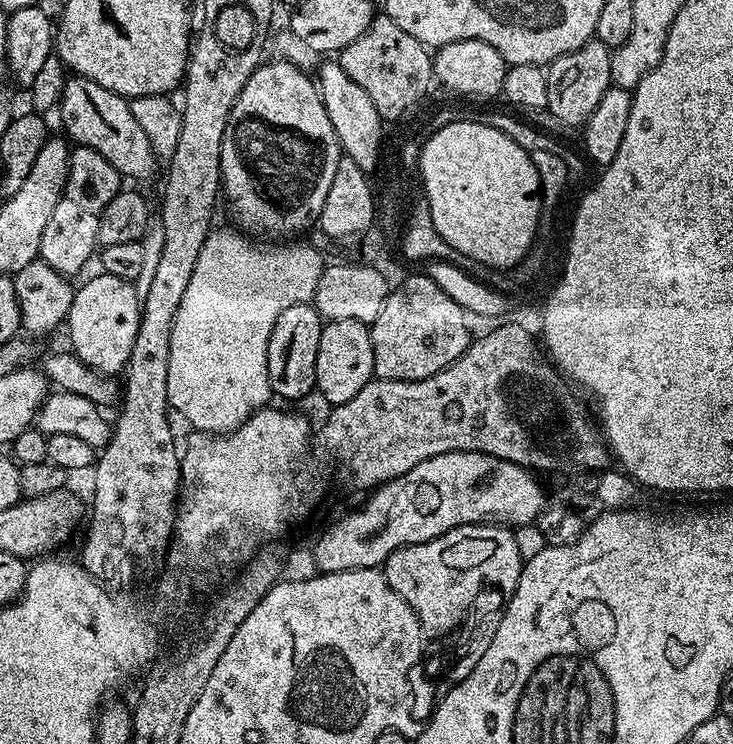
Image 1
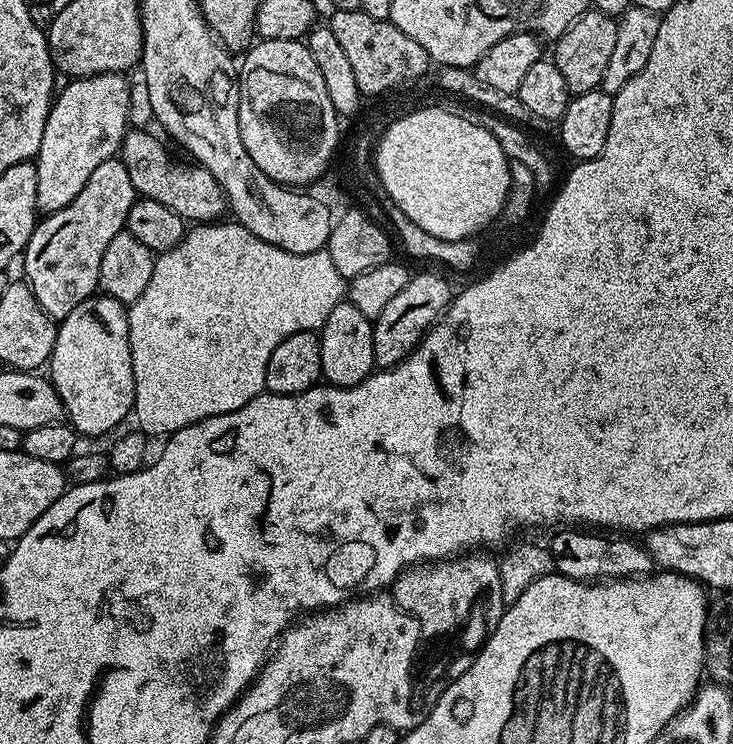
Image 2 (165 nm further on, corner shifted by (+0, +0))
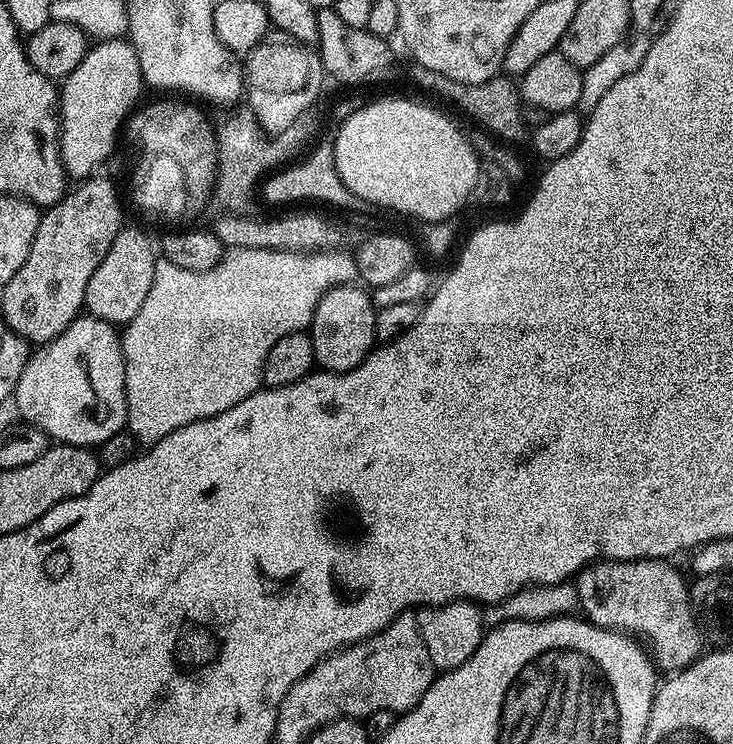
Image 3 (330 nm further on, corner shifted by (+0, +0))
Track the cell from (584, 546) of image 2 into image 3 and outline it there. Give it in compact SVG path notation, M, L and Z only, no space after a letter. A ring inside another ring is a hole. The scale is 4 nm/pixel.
M667 559L601 560L583 568L575 577L574 583L580 599L579 609L591 624L608 628L611 632L625 633L643 642L657 669L664 674L675 674L700 659L702 632L692 606L689 581L684 581L683 574L668 564L671 563Z

